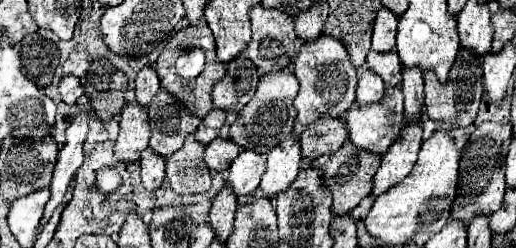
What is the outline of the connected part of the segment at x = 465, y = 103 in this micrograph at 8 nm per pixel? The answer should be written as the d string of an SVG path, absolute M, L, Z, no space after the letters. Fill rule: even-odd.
M459 49L459 55L451 67L447 85L441 85L437 77L429 71L425 73L425 113L429 119L445 125L457 125L467 127L475 121L475 115L479 111L483 95L483 83L481 83L481 57L477 57L473 51Z

